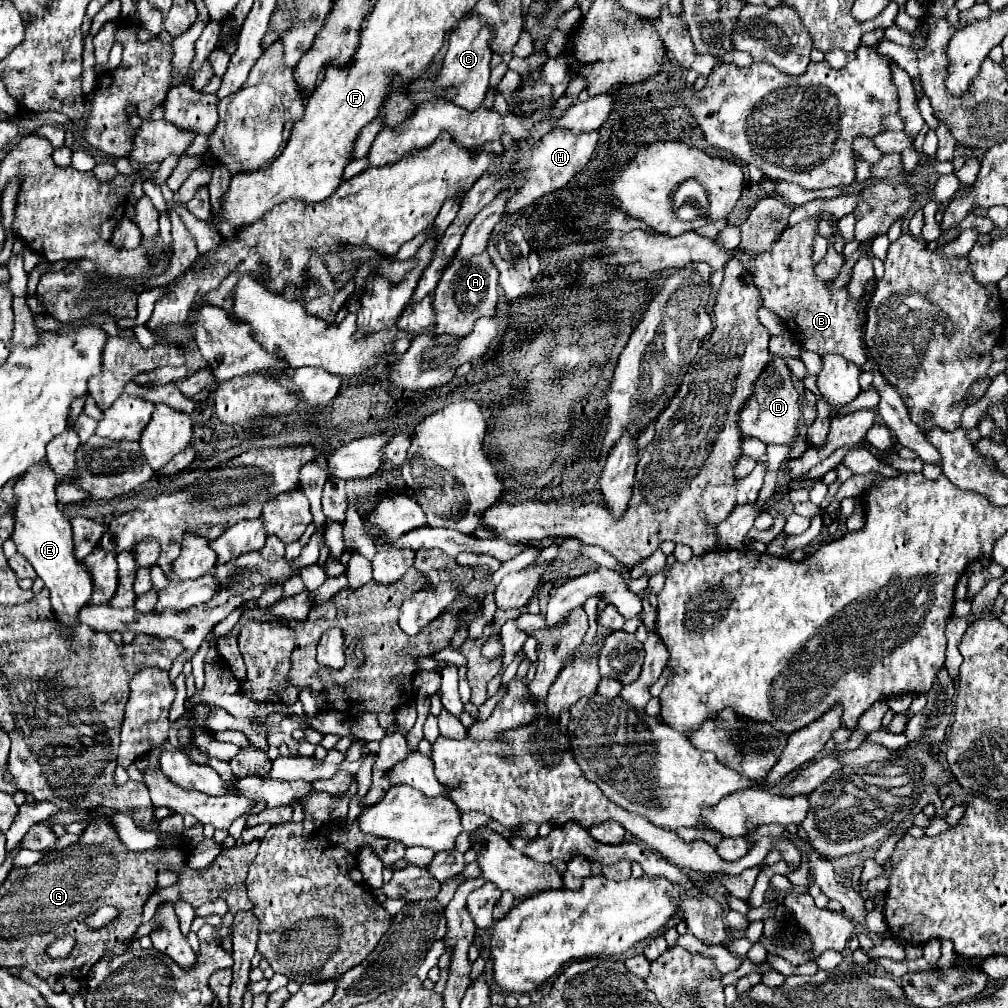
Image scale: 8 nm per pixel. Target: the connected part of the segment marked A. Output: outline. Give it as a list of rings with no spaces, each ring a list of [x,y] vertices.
[[[488,253],[474,255],[470,259],[454,257],[444,269],[440,285],[434,291],[434,309],[436,309],[436,335],[448,333],[464,337],[472,331],[474,321],[480,315],[494,315],[498,303],[498,269],[492,265]]]

